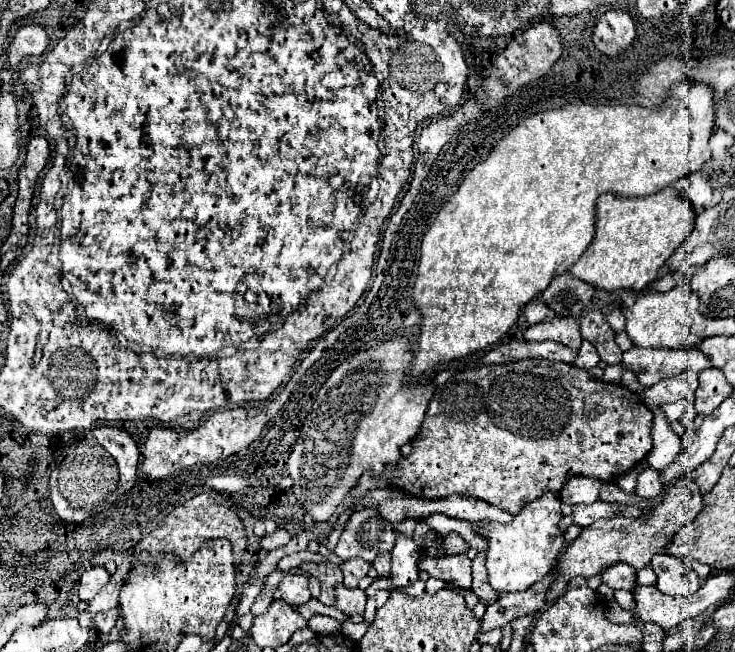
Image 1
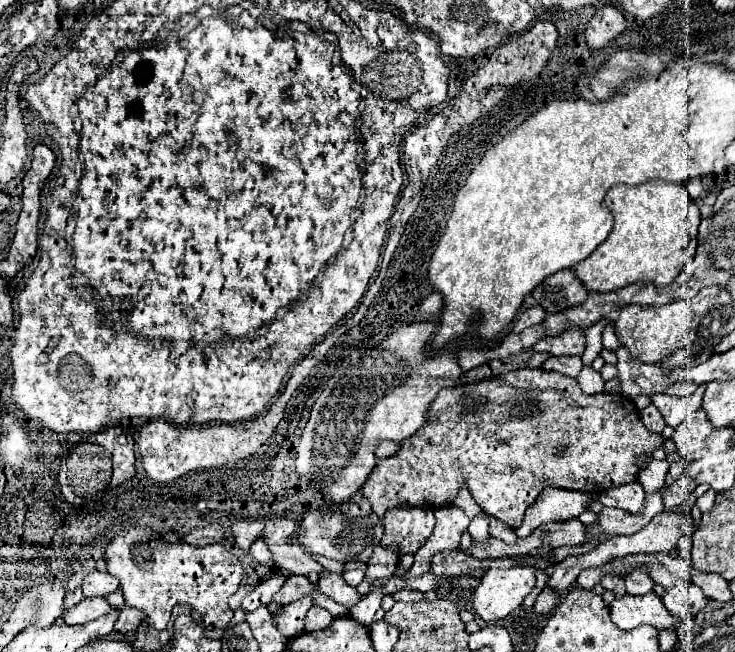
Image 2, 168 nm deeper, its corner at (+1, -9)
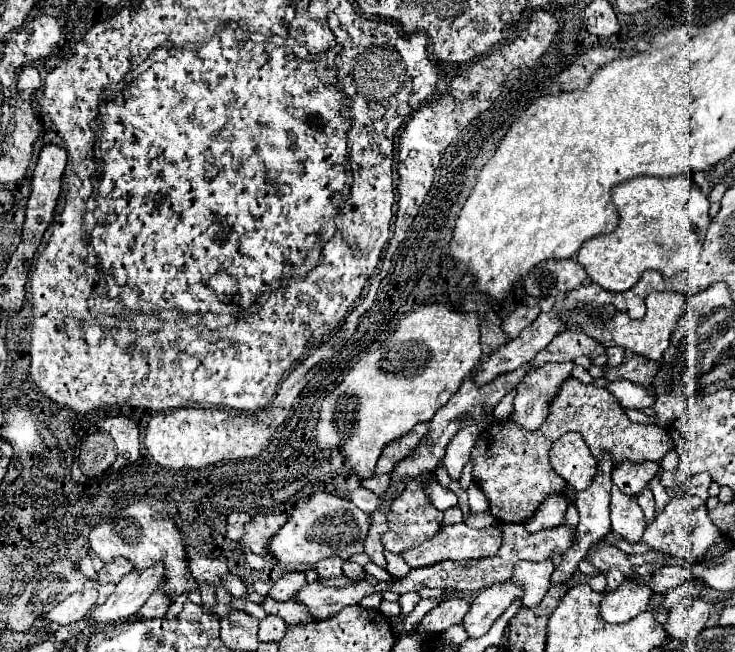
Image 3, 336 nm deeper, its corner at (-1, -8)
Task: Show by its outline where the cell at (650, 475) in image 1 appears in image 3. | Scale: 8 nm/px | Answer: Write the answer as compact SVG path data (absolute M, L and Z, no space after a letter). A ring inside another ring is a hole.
M616 485L612 487L610 517L612 517L612 531L624 535L630 545L638 543L640 537L644 535L646 521L638 501L632 495L622 493Z

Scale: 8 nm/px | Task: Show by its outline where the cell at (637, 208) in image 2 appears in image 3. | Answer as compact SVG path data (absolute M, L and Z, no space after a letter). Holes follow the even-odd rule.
M678 175L672 179L634 177L612 189L612 203L618 207L618 213L620 213L620 223L616 231L590 239L586 247L580 247L578 251L578 263L586 269L592 283L598 283L606 291L622 293L632 285L636 285L636 281L646 269L656 269L664 277L672 277L688 269L698 259L704 243L704 235L708 231L708 223L710 223L710 215L708 215L710 201L696 187L690 175Z

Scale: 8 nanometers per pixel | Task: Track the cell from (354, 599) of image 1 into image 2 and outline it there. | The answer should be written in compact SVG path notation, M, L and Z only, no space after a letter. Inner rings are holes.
M324 570L320 574L318 588L320 588L322 594L326 594L328 598L332 598L334 602L338 602L338 604L342 604L346 608L352 608L360 600L358 590L350 588L346 584L346 580L342 578L342 572L328 572L328 570Z

